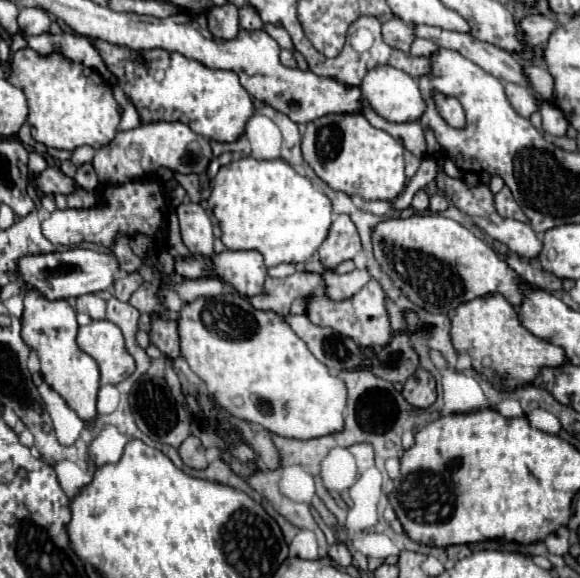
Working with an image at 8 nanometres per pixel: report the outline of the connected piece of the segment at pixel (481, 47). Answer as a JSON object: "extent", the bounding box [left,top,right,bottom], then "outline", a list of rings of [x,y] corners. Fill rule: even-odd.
{"extent":[414,25,528,87],"outline":[[[414,25],[414,35],[434,41],[438,47],[454,49],[454,51],[462,53],[464,57],[468,57],[470,61],[480,65],[484,71],[492,73],[494,77],[498,77],[502,81],[510,81],[510,83],[528,87],[528,81],[522,73],[522,65],[508,51],[502,51],[500,47],[482,43],[466,33],[446,31],[446,29],[430,27],[430,25]]]}

